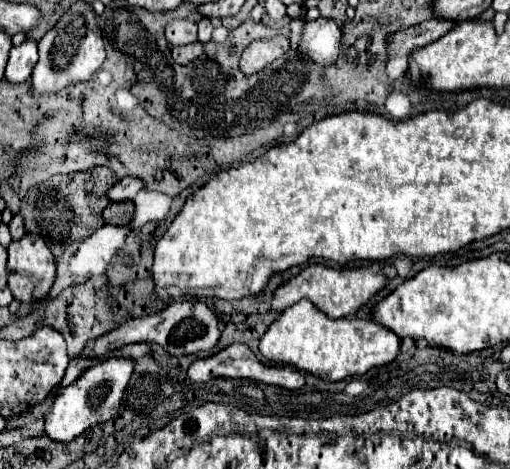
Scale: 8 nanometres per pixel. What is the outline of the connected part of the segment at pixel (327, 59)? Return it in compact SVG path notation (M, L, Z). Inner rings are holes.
M319 17L317 21L309 21L301 39L299 51L303 57L315 61L321 67L329 67L337 61L341 45L341 29L333 19Z

